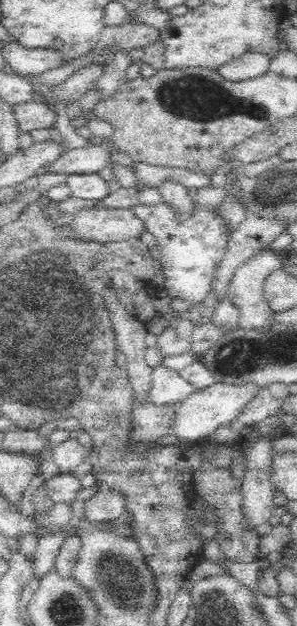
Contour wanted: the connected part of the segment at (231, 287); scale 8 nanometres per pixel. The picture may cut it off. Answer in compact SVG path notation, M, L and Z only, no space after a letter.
M258 251L247 262L243 263L228 283L225 299L231 300L239 310L238 324L245 329L263 329L274 324L275 312L264 298L263 285L267 277L277 270L281 270L281 259L277 252Z

